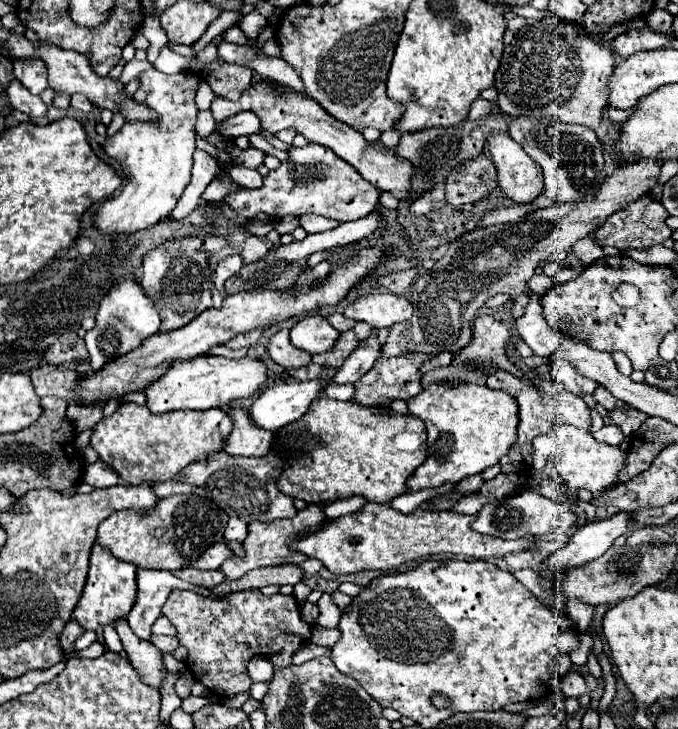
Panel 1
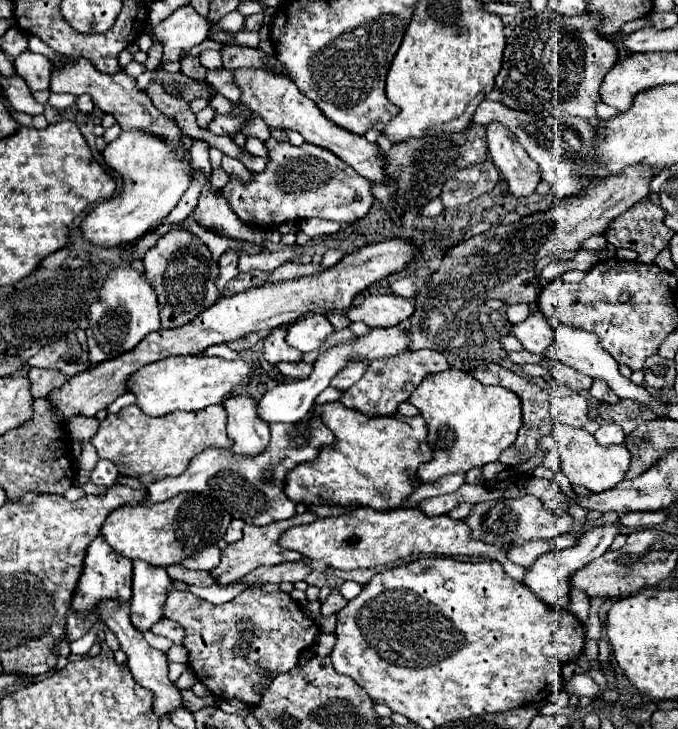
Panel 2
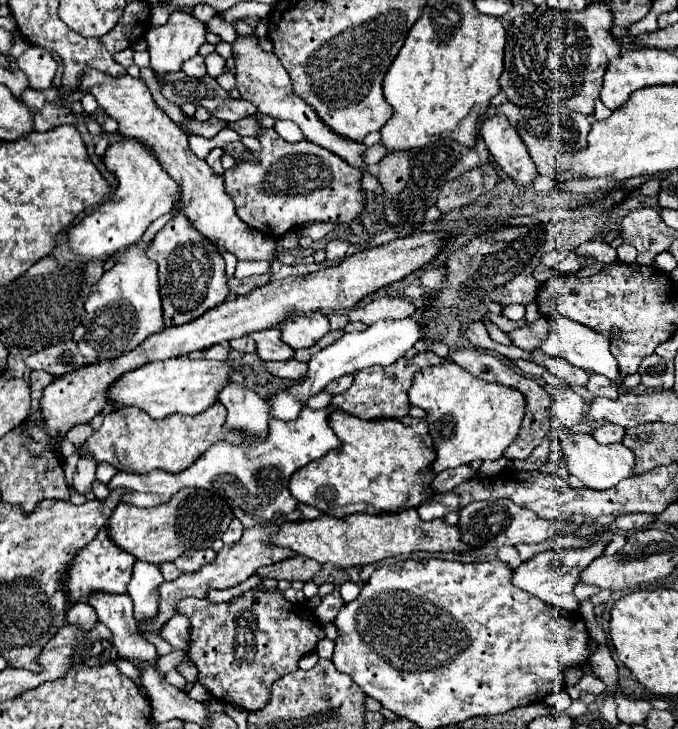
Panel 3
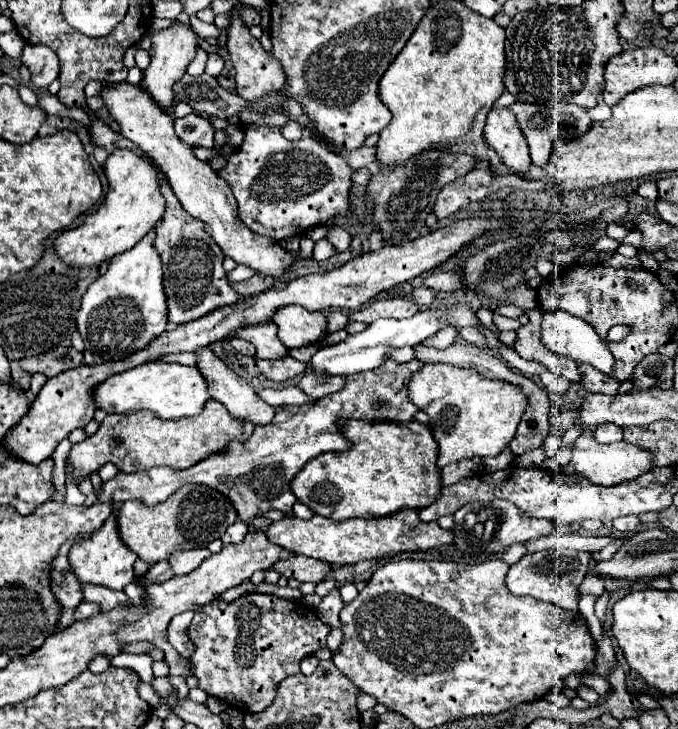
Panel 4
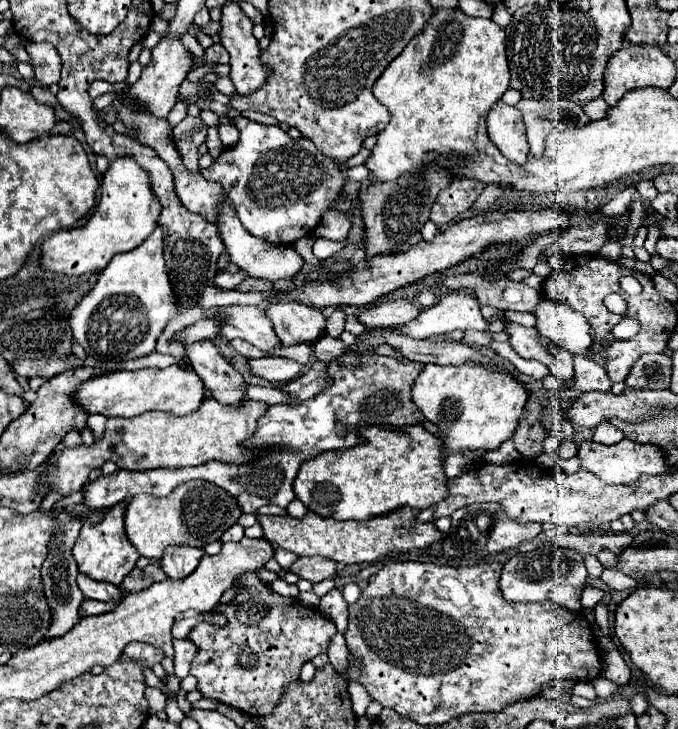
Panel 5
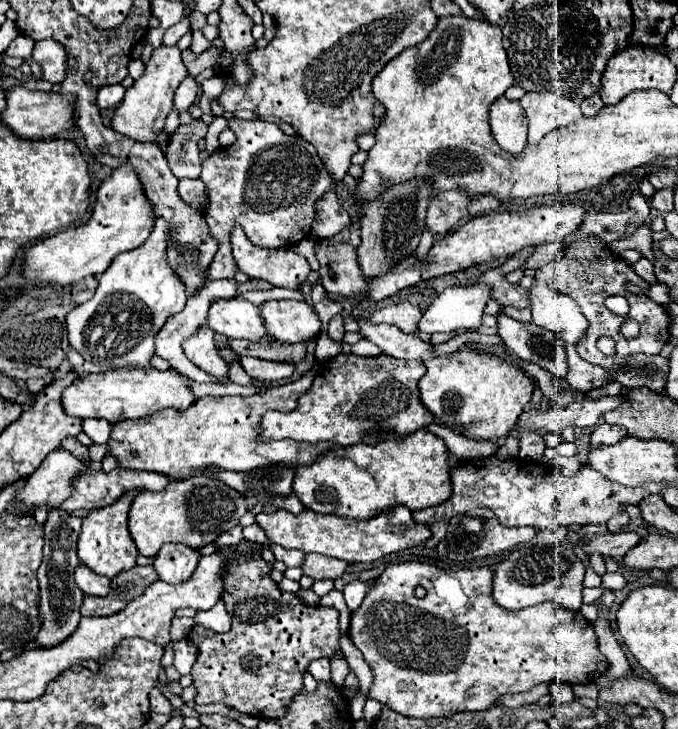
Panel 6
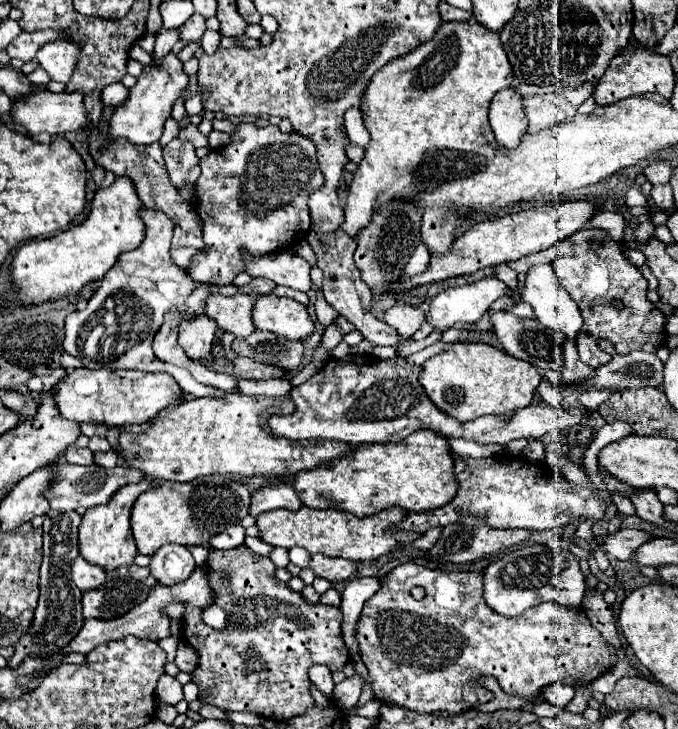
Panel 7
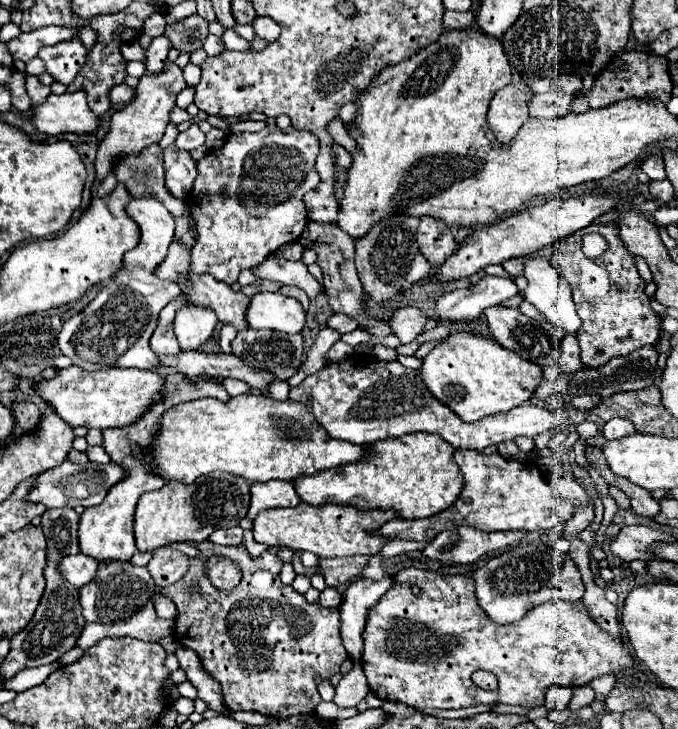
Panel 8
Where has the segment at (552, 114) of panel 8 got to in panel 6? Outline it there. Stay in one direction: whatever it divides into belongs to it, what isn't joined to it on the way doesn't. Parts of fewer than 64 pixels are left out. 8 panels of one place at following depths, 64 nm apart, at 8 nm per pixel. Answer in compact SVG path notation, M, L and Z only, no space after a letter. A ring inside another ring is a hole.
M526 94L520 100L520 106L528 118L528 144L536 146L544 134L552 132L558 124L570 124L570 120L580 120L582 112L578 104L566 102L564 114L562 106L552 104L552 94Z

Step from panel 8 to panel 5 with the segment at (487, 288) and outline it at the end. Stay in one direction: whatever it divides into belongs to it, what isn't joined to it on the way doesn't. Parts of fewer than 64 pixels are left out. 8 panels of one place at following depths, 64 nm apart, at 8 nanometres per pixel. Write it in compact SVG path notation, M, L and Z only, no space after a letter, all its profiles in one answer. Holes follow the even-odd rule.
M450 292L438 304L422 310L420 316L404 326L378 326L374 332L388 334L390 330L398 330L400 336L426 340L438 334L454 332L454 330L480 330L486 332L488 324L480 314L480 304L474 296L464 292Z

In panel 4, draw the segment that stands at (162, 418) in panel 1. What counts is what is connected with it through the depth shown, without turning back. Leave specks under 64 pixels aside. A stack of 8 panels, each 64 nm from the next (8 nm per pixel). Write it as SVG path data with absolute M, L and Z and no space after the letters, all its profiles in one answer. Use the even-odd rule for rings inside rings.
M210 400L208 408L198 416L160 420L152 412L130 412L130 414L108 414L98 432L80 444L74 444L68 462L74 468L74 480L78 482L88 472L96 472L102 464L114 462L120 472L138 472L155 466L168 466L174 470L184 470L204 460L212 452L222 450L230 440L248 440L252 434L250 424L236 424L224 404Z

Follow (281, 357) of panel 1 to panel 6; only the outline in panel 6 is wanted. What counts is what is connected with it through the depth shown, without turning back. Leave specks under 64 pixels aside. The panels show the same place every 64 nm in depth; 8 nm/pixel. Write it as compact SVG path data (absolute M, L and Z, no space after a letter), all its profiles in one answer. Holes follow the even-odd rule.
M240 298L214 302L208 312L208 326L226 338L246 338L250 342L260 342L268 336L260 308Z

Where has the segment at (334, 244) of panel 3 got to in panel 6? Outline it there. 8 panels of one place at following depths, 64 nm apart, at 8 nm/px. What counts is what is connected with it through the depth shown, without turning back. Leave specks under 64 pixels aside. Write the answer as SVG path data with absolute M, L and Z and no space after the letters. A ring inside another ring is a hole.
M328 192L328 196L324 196L324 200L320 200L320 204L316 204L316 210L318 210L316 212L318 224L312 226L312 234L316 238L336 236L344 228L348 228L352 222L350 214L344 208L340 208L340 202L334 192Z

